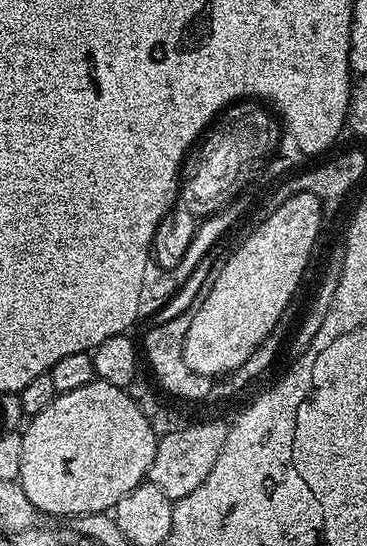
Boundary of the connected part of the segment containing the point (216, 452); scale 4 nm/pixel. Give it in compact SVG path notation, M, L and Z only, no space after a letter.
M206 420L203 424L190 422L186 428L173 431L161 437L156 446L156 458L152 458L152 466L148 473L149 483L160 486L164 494L172 501L184 498L208 478L208 470L220 458L220 450L226 441L228 428L218 420Z

